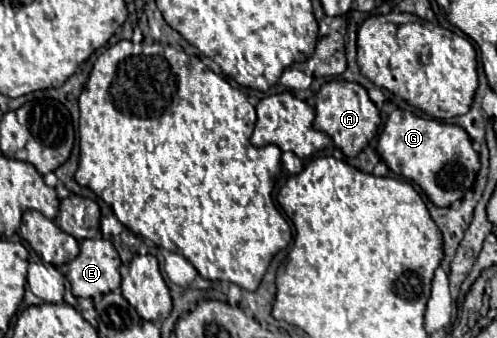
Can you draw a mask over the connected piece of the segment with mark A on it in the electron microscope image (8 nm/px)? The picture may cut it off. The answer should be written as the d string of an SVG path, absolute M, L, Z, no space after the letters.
M327 81L317 93L315 111L317 111L315 127L327 133L347 157L357 157L359 151L375 137L377 127L381 123L379 111L375 103L369 99L367 89L361 87L359 83L349 81Z

